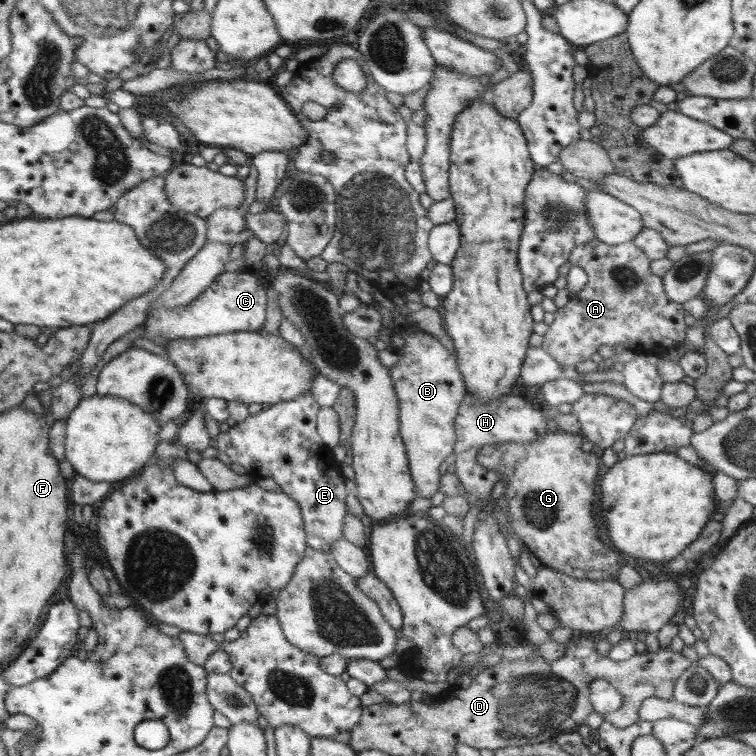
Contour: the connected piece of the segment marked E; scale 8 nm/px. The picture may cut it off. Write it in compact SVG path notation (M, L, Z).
M306 391L294 400L276 403L255 415L248 415L214 439L215 447L224 452L232 463L244 467L249 476L256 480L274 479L280 490L298 502L308 546L328 553L343 536L348 492L341 466L334 462L332 450L324 446L318 437L319 407L311 392Z

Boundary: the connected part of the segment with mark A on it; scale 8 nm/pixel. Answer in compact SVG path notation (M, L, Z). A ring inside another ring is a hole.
M597 239L590 240L584 244L578 245L574 247L573 251L570 251L570 255L568 255L568 261L572 265L580 266L583 268L588 275L588 284L582 288L581 291L577 293L571 293L569 296L569 301L564 305L564 307L558 309L554 313L554 321L549 326L546 326L545 332L543 335L543 343L542 348L548 352L558 364L561 366L570 365L576 366L577 362L582 362L584 360L590 359L594 353L597 352L598 347L602 346L602 344L607 344L608 346L618 346L618 344L622 344L626 349L633 350L634 352L640 354L648 354L648 355L656 355L663 356L667 353L667 350L672 347L679 347L682 345L682 341L686 339L686 322L684 321L684 306L682 304L677 304L674 301L670 300L670 298L666 298L666 292L664 292L664 284L662 277L656 276L650 268L651 260L638 248L632 241L626 242L614 246L610 246L610 244L604 244L599 242Z

